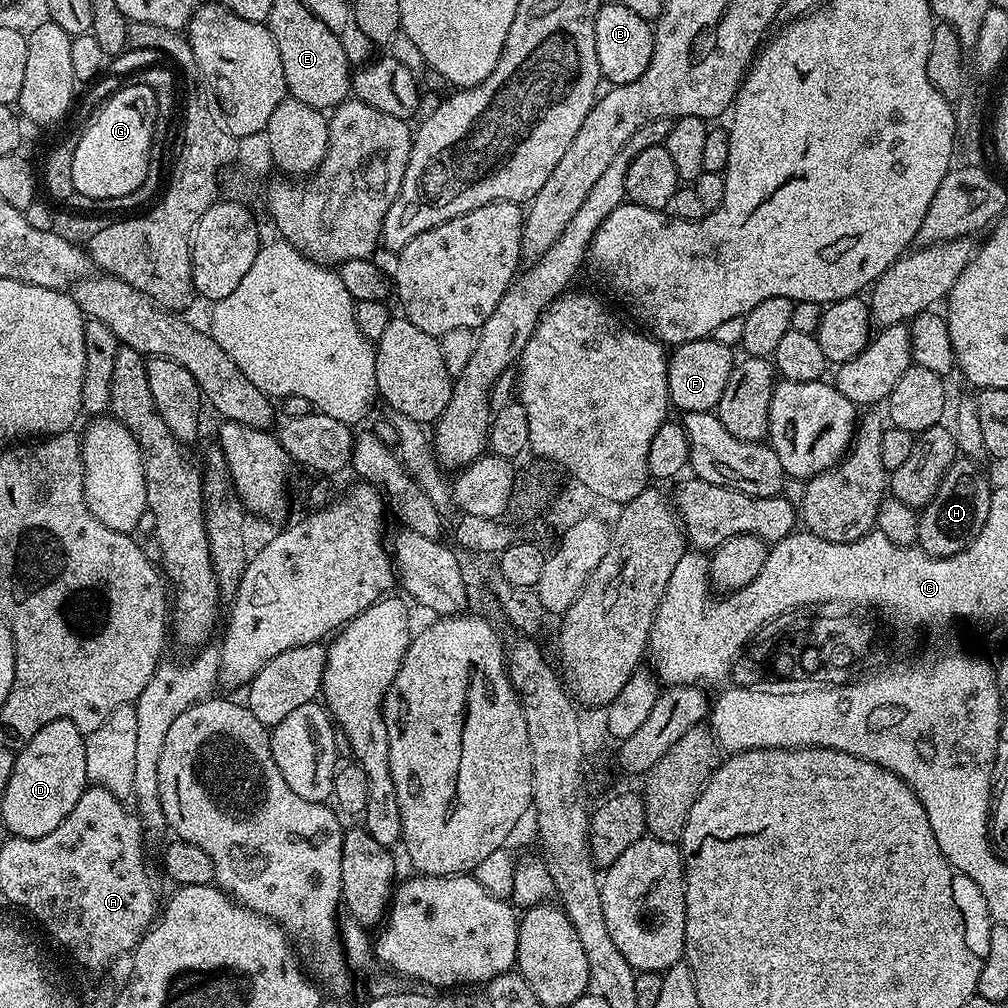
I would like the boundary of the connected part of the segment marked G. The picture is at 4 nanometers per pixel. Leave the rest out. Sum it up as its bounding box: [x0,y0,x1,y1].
[72,83,156,202]

